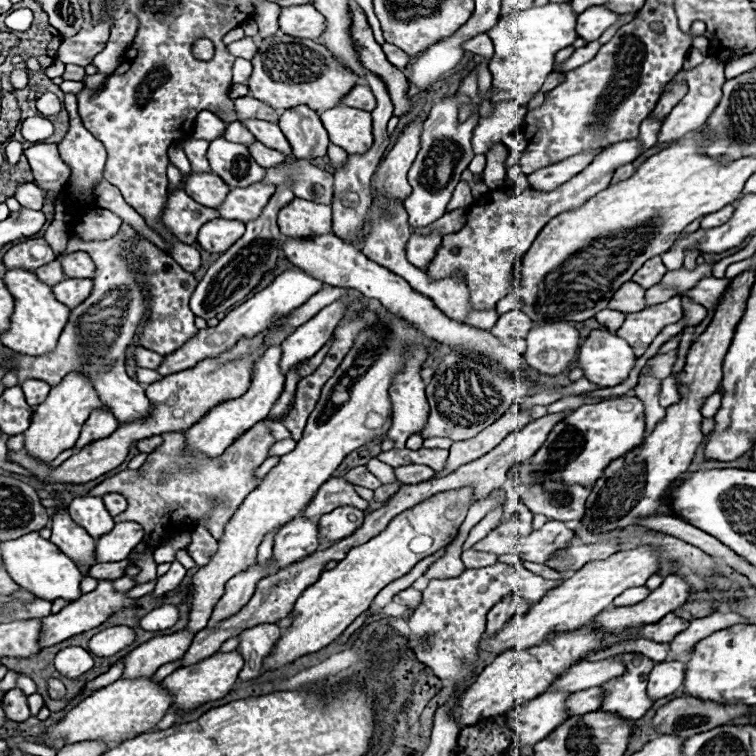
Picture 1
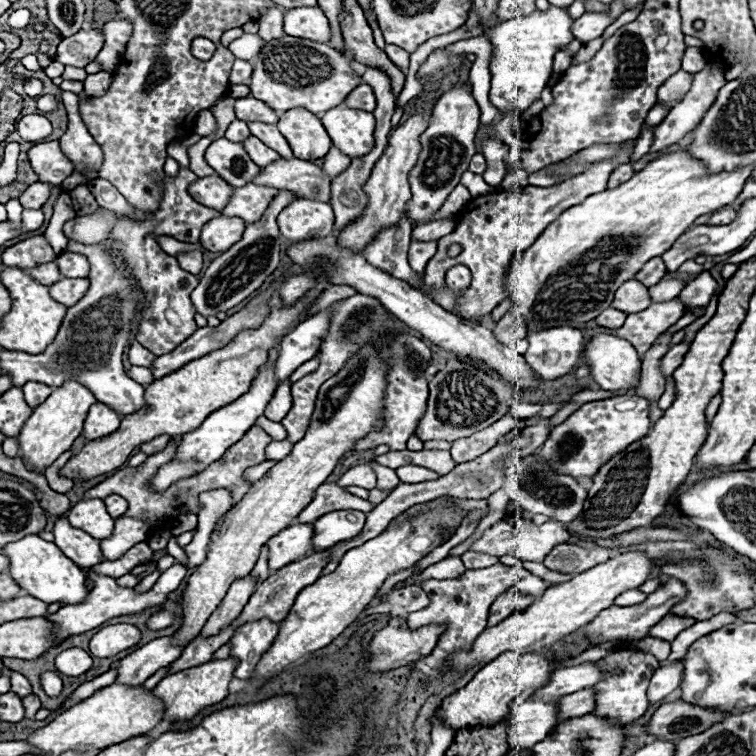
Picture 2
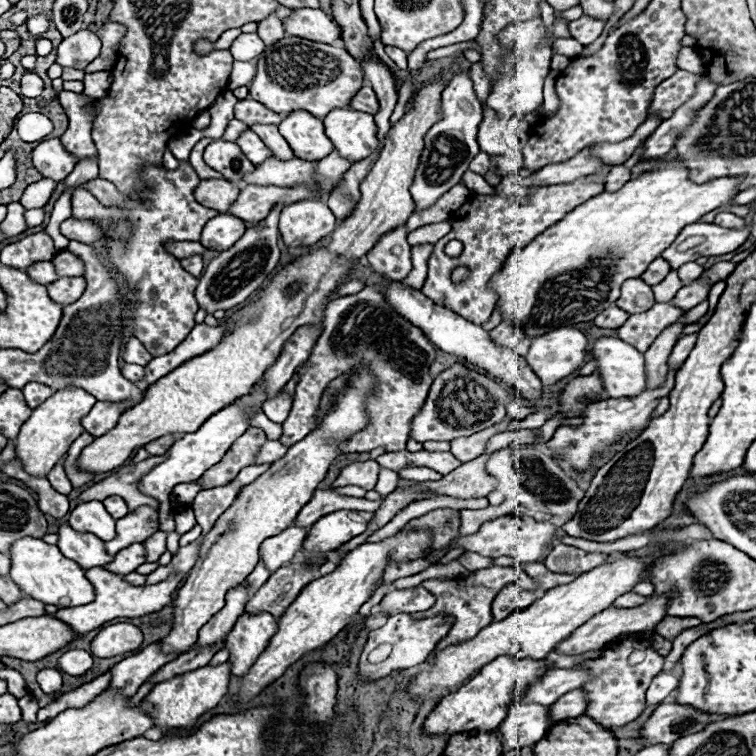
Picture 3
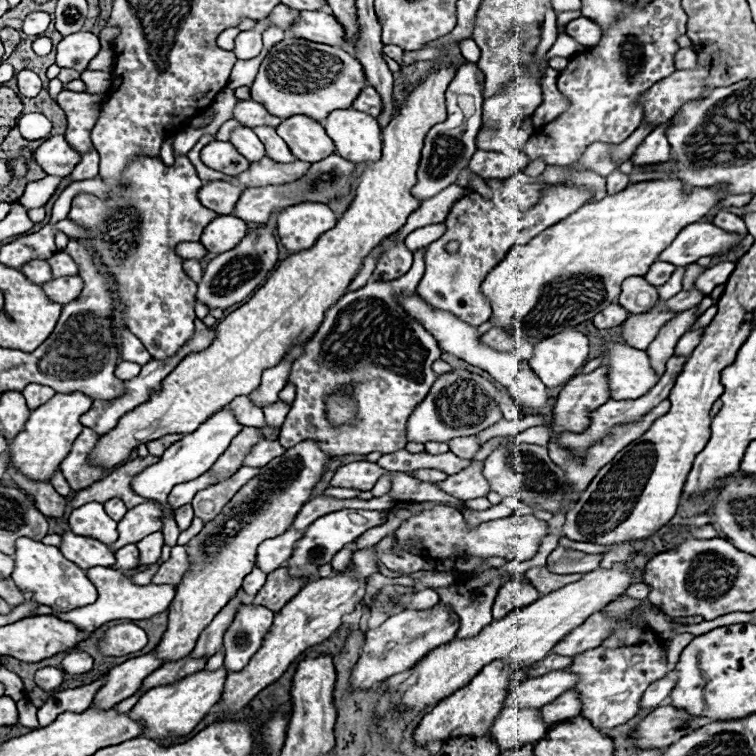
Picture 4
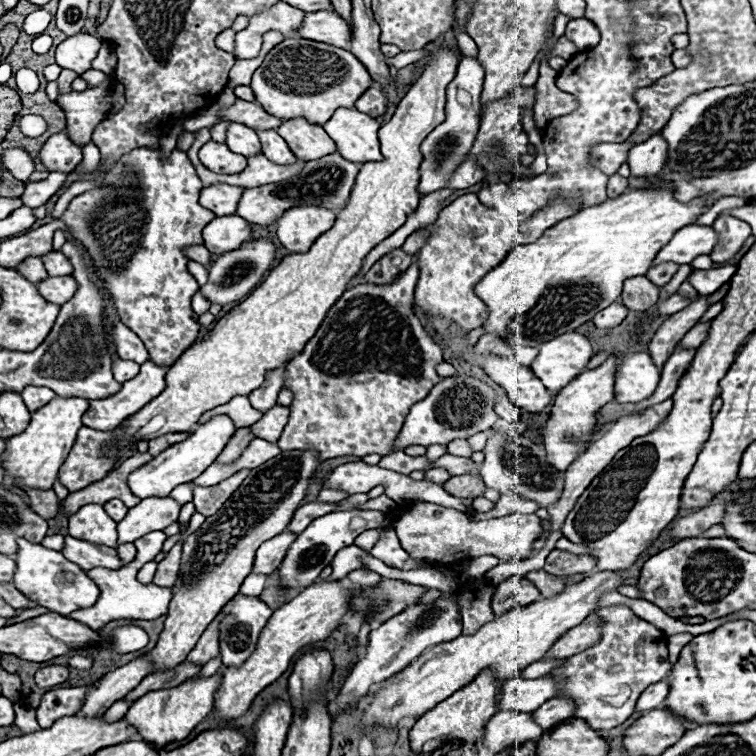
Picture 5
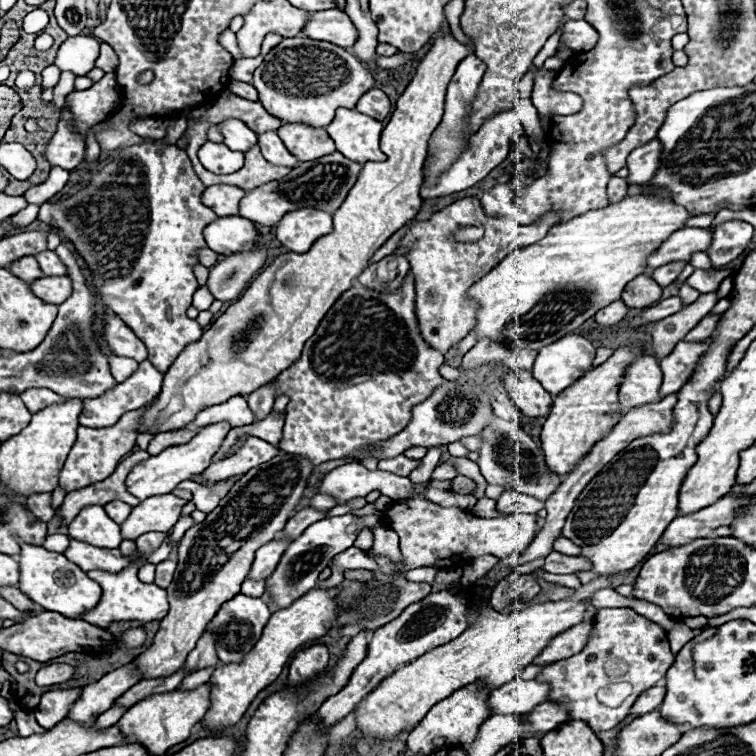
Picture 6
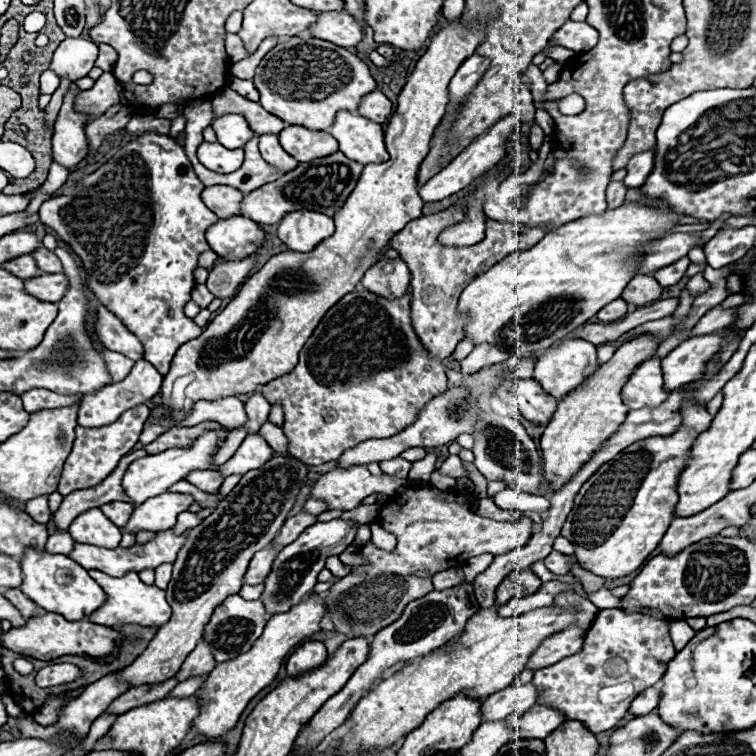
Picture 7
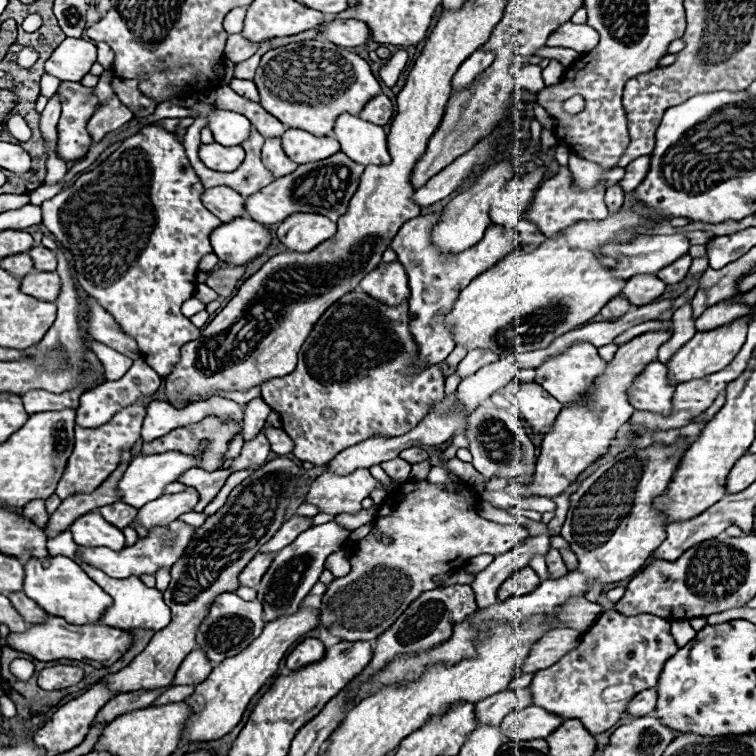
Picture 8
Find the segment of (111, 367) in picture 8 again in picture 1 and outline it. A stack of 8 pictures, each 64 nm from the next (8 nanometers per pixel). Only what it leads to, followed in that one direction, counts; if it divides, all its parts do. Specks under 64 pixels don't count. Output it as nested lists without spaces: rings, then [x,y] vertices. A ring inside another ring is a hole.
[[[136,368],[136,378],[140,384],[152,384],[156,380],[160,380],[162,376],[156,370],[148,370],[148,368]]]

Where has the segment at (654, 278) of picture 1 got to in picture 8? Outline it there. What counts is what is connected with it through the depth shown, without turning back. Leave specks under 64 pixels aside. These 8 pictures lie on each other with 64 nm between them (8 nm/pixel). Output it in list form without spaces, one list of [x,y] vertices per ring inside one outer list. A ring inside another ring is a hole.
[[[682,256],[680,260],[676,260],[676,264],[670,264],[668,268],[662,268],[660,272],[656,272],[656,276],[666,284],[676,284],[686,278],[690,262],[692,262],[692,256]]]

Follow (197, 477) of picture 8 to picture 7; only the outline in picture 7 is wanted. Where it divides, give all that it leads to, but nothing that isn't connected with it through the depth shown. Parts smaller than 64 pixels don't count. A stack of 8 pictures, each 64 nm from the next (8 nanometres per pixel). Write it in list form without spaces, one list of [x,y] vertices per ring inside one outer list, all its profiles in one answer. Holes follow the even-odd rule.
[[[196,470],[190,472],[185,480],[190,484],[196,484],[202,492],[216,492],[222,486],[224,476],[220,476],[220,472],[216,470]]]

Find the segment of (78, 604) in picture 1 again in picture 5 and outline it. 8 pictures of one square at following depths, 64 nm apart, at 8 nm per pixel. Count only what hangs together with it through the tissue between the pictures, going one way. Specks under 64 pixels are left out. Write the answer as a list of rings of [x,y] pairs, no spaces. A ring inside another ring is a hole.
[[[150,532],[148,536],[142,536],[140,540],[136,540],[136,548],[138,548],[138,554],[136,558],[122,566],[120,570],[108,570],[108,568],[96,568],[96,570],[90,570],[86,572],[90,580],[94,580],[100,588],[100,598],[98,602],[92,606],[92,608],[84,608],[84,610],[78,610],[78,612],[72,612],[72,620],[80,620],[82,624],[88,624],[90,628],[104,628],[108,622],[112,620],[156,620],[160,616],[164,616],[168,612],[168,602],[172,600],[172,592],[170,588],[162,588],[162,586],[156,586],[156,584],[140,584],[136,580],[136,574],[138,570],[154,560],[154,556],[162,550],[162,544],[166,540],[166,534],[164,532]]]

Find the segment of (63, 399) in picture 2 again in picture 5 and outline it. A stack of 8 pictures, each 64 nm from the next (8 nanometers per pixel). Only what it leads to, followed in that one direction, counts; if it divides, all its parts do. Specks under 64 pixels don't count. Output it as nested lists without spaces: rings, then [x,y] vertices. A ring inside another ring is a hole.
[[[56,396],[50,404],[42,406],[32,414],[28,428],[6,440],[6,450],[2,456],[4,474],[16,480],[16,486],[28,488],[52,488],[58,478],[60,464],[68,458],[68,452],[76,440],[76,432],[82,428],[80,416],[88,410],[88,400],[84,398],[62,398]]]

